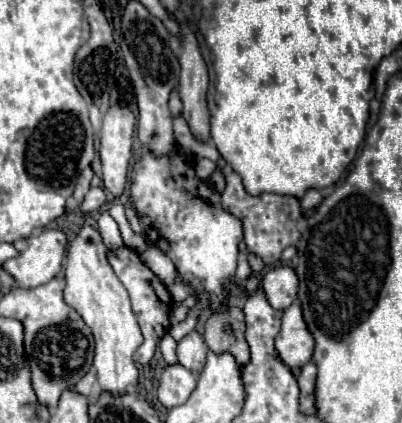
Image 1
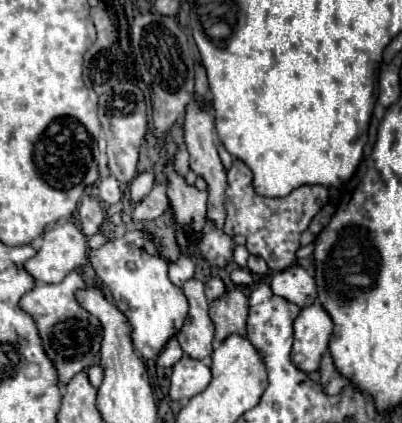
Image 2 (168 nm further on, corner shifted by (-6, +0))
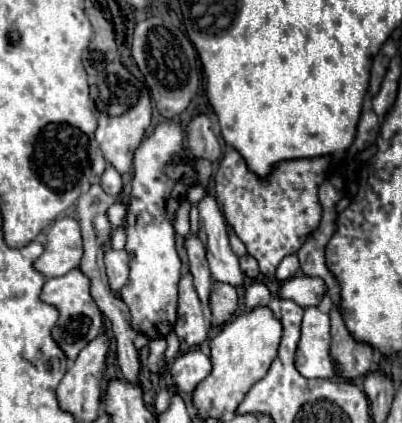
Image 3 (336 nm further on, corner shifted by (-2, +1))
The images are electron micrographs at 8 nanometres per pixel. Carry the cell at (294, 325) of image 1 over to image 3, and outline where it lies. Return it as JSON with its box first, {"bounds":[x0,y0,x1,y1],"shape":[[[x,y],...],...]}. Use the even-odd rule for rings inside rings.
{"bounds":[296,307,334,377],"shape":[[[308,307],[302,319],[302,335],[296,349],[296,369],[304,377],[332,377],[334,363],[328,355],[330,345],[330,315],[318,307]]]}

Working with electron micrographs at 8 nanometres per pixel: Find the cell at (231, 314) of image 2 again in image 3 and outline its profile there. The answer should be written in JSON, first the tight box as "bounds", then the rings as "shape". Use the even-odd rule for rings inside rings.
{"bounds":[208,283,238,327],"shape":[[[212,283],[208,309],[212,313],[212,325],[214,327],[224,325],[228,319],[232,319],[232,313],[236,313],[236,309],[238,309],[236,289],[226,283]]]}

